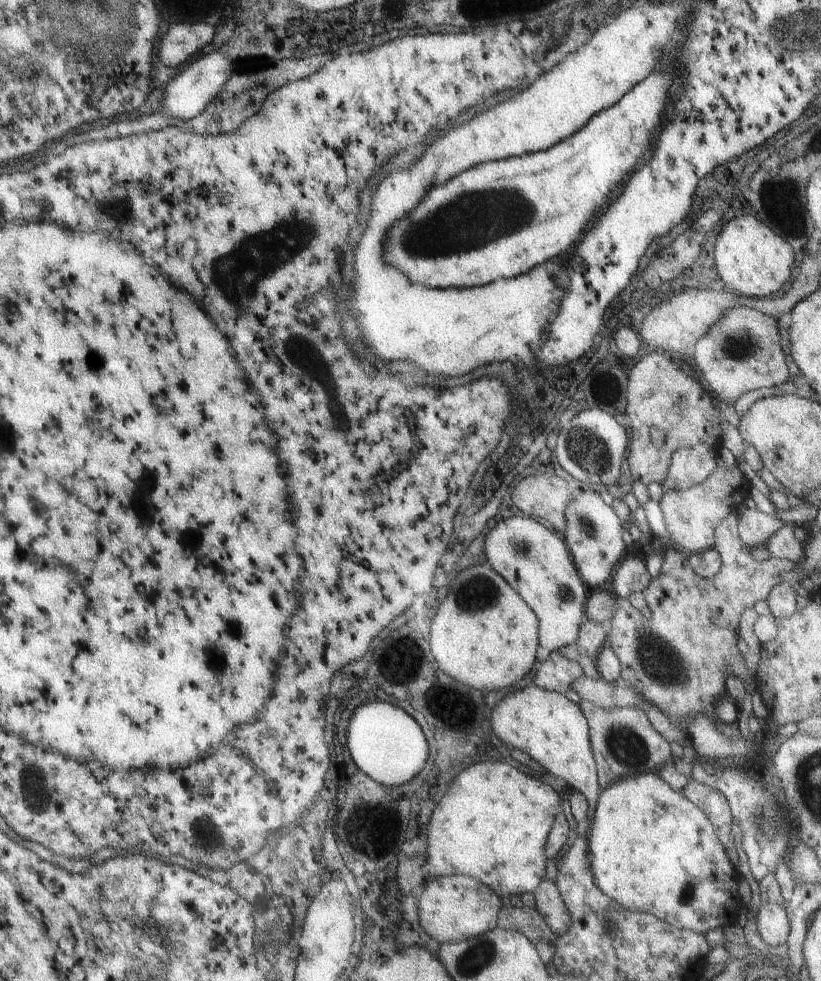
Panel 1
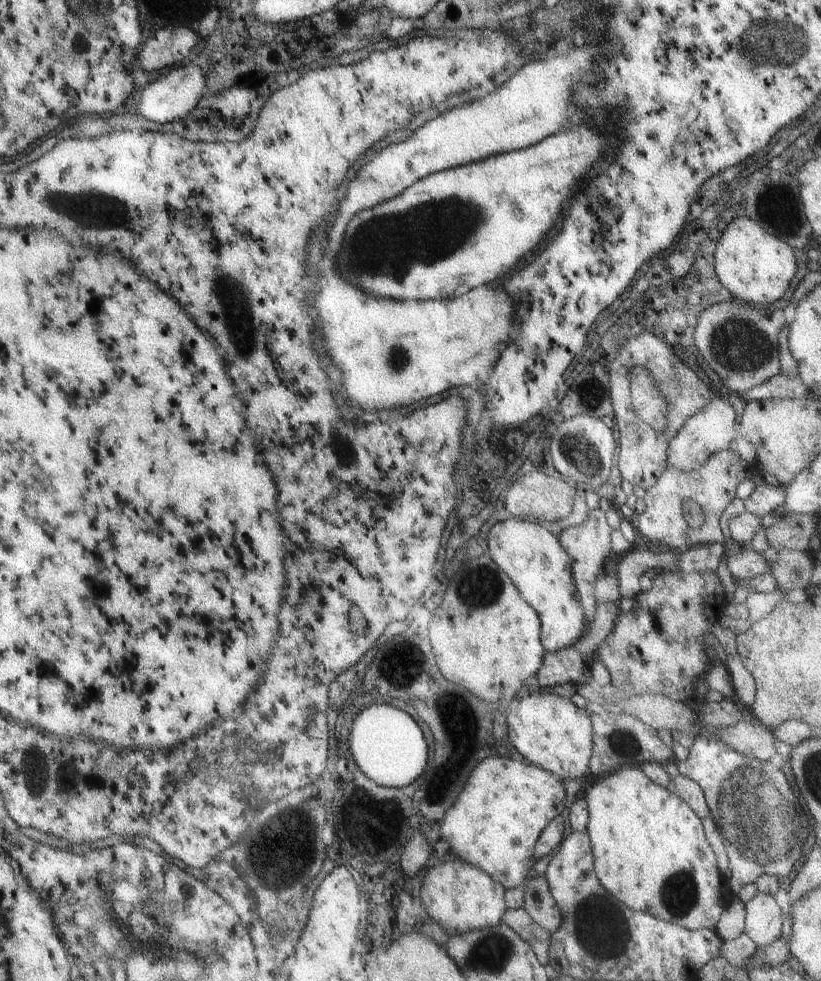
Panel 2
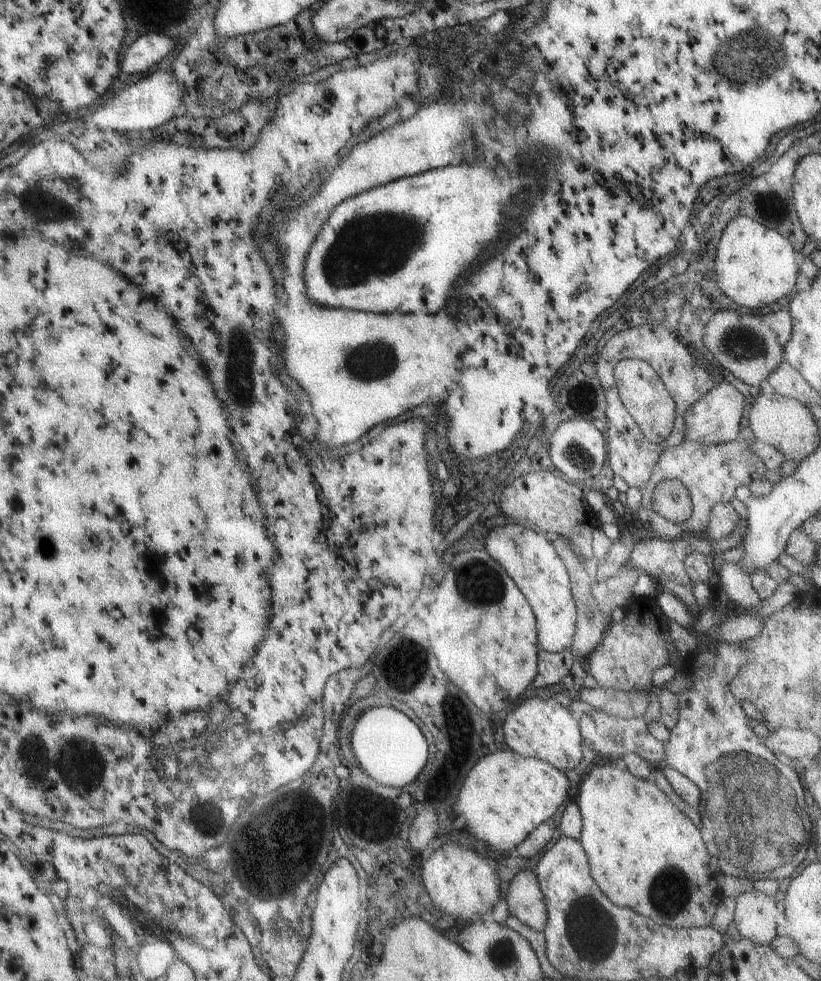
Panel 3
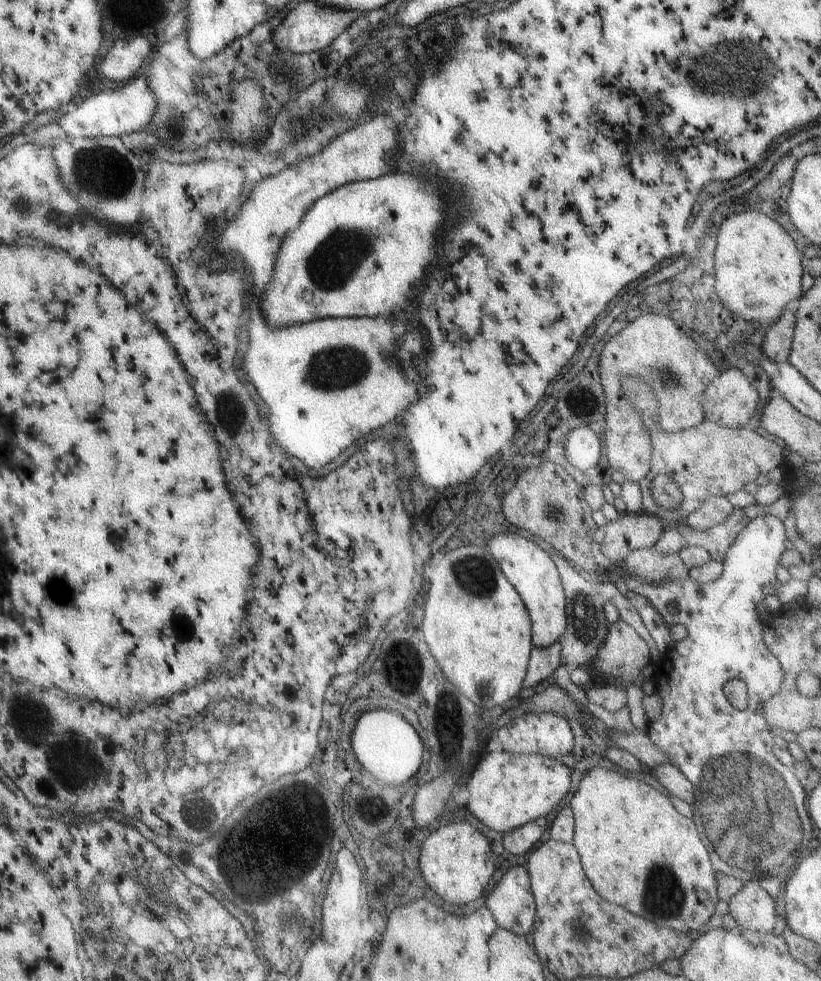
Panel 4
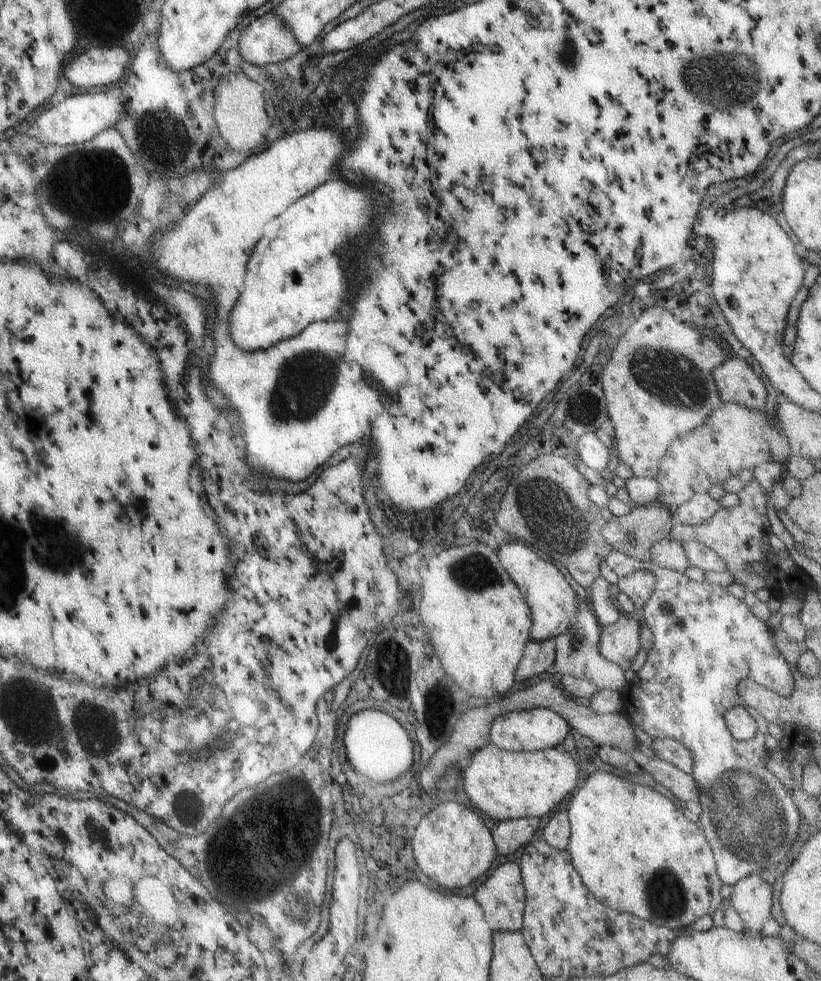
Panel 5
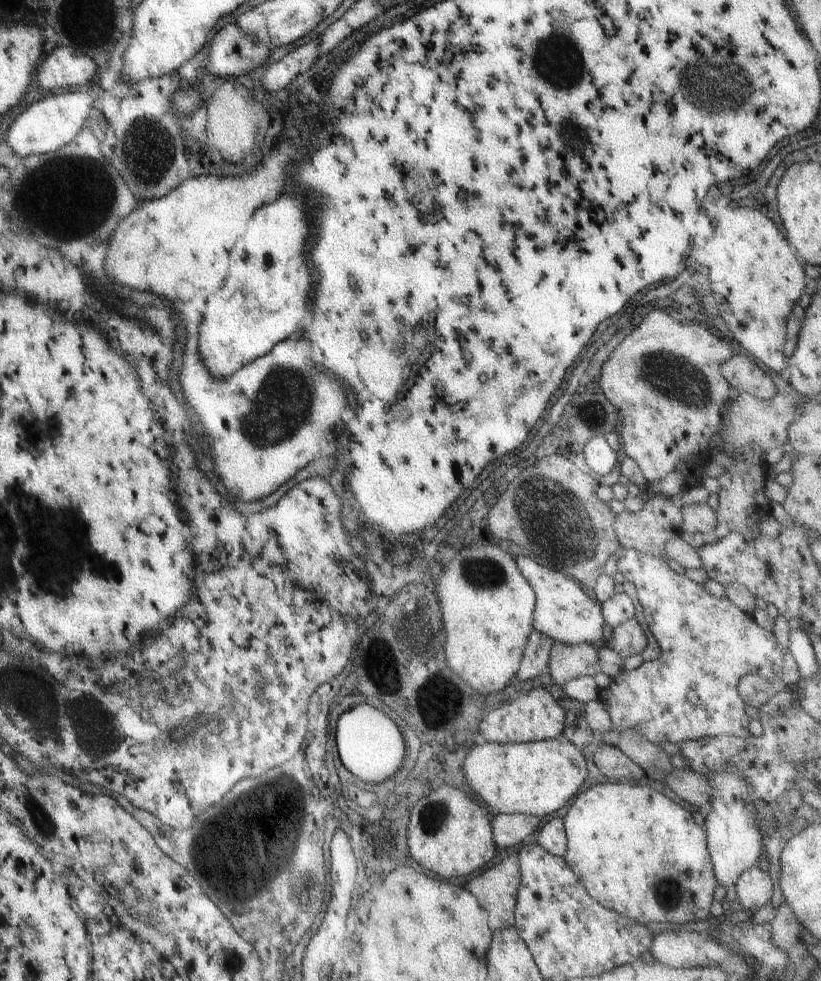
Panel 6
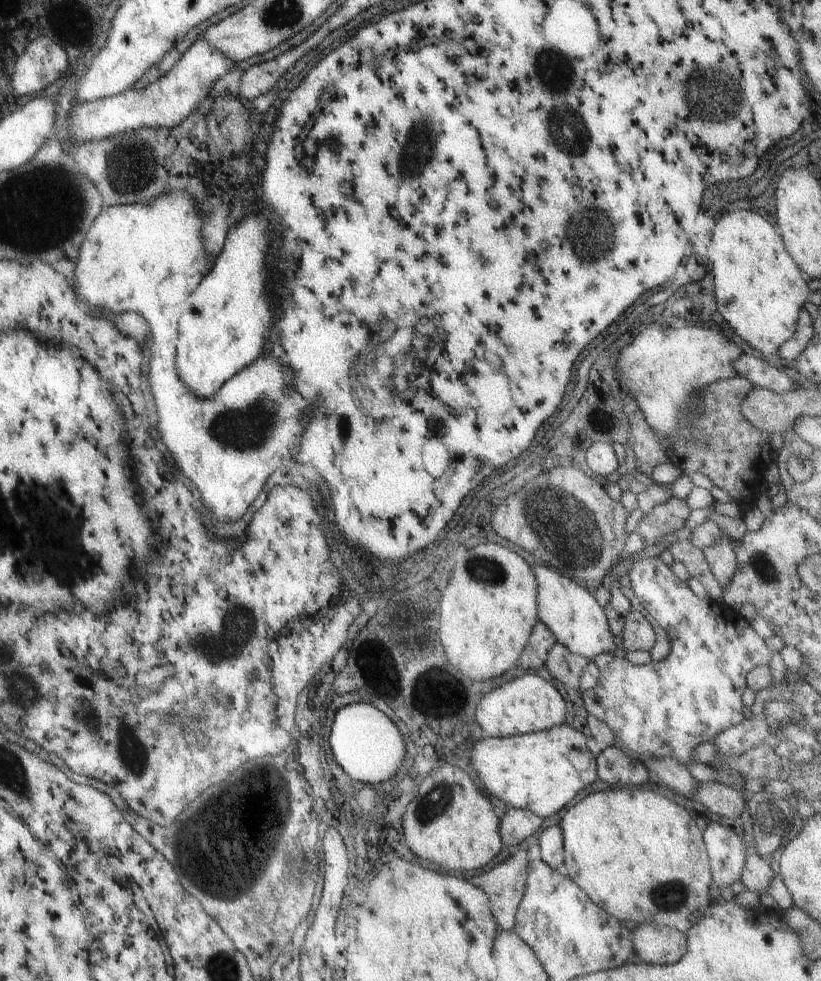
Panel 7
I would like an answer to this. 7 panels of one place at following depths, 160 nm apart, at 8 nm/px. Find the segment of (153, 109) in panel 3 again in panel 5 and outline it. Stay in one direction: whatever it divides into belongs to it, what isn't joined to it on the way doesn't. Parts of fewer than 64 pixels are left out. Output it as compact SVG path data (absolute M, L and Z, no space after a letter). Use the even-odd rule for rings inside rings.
M87 91L86 94L73 94L61 98L61 102L57 102L57 104L51 104L45 112L41 112L35 118L35 122L31 126L39 138L45 138L57 146L65 146L65 144L89 141L89 138L93 138L97 132L111 128L121 118L123 112L124 106L115 91Z

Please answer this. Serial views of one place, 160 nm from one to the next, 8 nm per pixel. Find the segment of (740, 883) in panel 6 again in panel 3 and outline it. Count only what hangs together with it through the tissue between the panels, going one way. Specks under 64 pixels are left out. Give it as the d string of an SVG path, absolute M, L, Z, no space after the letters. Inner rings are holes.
M751 889L734 898L734 923L738 933L752 943L764 945L775 936L775 900Z

